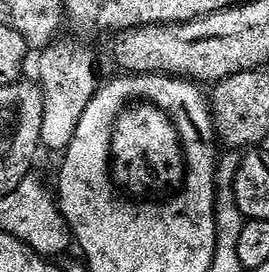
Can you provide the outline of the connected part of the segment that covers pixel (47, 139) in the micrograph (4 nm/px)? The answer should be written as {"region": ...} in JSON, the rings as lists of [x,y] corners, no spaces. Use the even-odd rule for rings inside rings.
{"region":[[[63,39],[53,41],[39,57],[38,84],[40,90],[44,92],[40,143],[45,150],[48,148],[63,151],[74,135],[74,127],[78,127],[78,119],[82,119],[86,103],[97,91],[96,69],[92,66],[91,55],[82,46],[67,45]]]}

